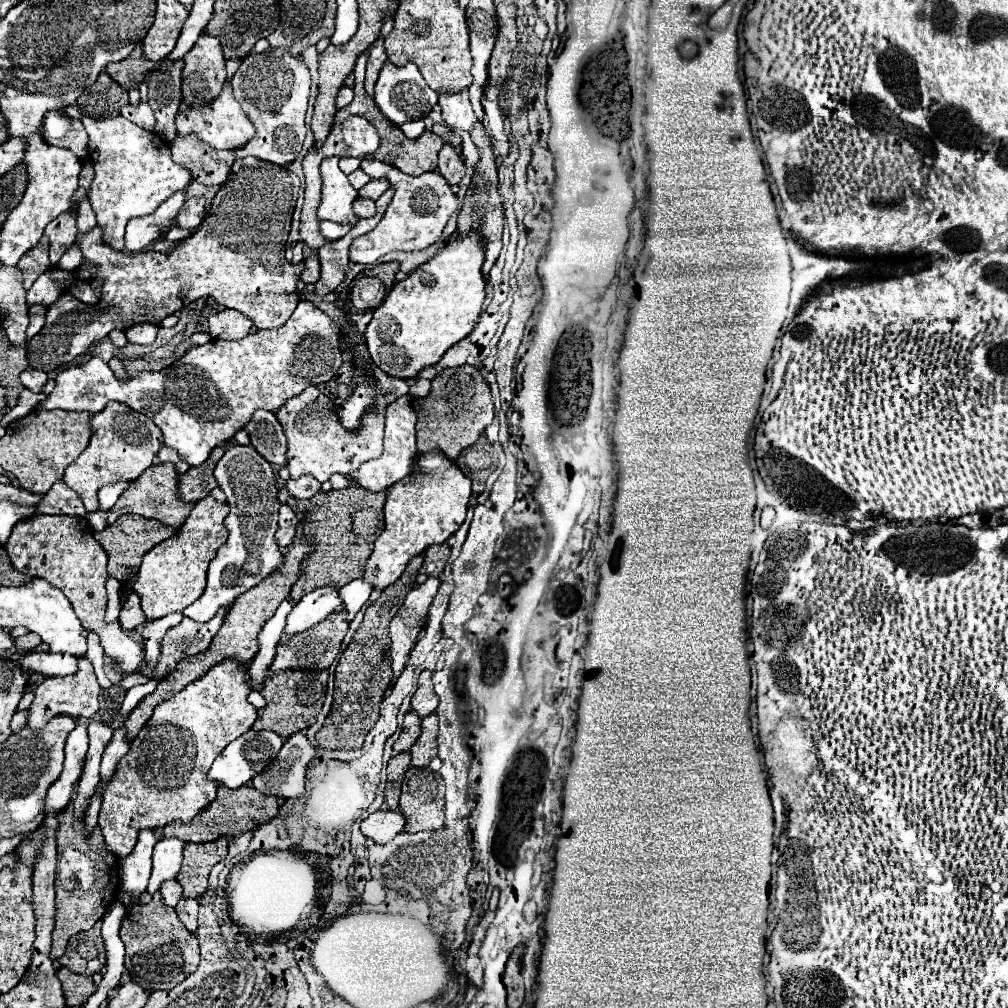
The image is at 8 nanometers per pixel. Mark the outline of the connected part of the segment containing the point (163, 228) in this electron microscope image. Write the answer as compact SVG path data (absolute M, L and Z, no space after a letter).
M187 188L177 190L153 214L131 218L125 230L125 252L131 252L131 254L143 252L155 240L165 238L169 228L175 224L175 218L185 202L185 194L187 194Z

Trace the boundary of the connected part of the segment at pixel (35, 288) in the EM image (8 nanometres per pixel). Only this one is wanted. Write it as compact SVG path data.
M51 270L43 272L43 276L37 278L37 282L31 286L31 290L27 292L27 302L29 304L53 304L55 298L59 298L63 294L63 290L57 286L57 282L51 278Z

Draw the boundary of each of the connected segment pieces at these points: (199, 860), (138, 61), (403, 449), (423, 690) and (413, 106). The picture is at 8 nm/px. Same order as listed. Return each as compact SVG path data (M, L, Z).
M219 838L205 844L187 844L183 866L177 874L177 882L183 886L185 898L199 898L207 890L207 878L211 868L227 856L227 838Z
M137 44L137 48L125 60L109 64L105 70L117 84L121 84L125 90L131 90L139 86L139 82L147 76L147 72L151 72L153 66L153 62L143 58L141 44Z
M399 396L397 400L393 400L387 408L387 414L385 414L385 448L383 448L383 454L371 462L365 462L361 468L357 468L357 472L353 470L353 474L347 474L347 478L359 482L367 490L387 490L391 484L403 480L403 476L407 476L411 470L413 458L417 456L415 422L417 422L417 414L411 408L411 398Z
M423 670L423 672L419 674L419 682L417 682L419 688L417 688L417 692L415 692L415 696L413 696L413 702L411 702L413 710L415 710L421 718L425 718L425 716L429 716L431 712L435 712L435 708L437 708L437 704L439 704L439 698L437 698L437 694L435 694L435 690L433 690L431 678L433 678L433 672L429 672L429 670Z
M389 60L383 66L383 72L379 74L379 80L375 84L375 102L381 108L383 116L391 120L393 124L403 124L411 120L419 120L431 112L431 108L437 104L437 92L431 90L421 76L419 68L413 62L407 62L405 66L393 66Z

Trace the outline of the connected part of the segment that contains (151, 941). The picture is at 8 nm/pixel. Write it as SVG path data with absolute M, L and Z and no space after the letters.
M159 892L149 904L137 904L137 908L133 908L133 922L123 922L121 940L127 946L125 968L131 974L131 980L145 990L171 990L195 972L201 960L197 936L181 924L173 908L163 904Z

